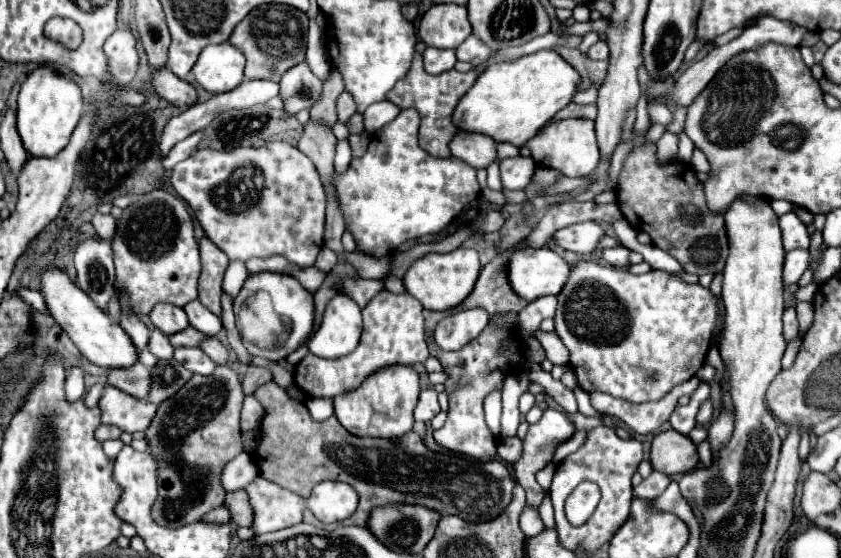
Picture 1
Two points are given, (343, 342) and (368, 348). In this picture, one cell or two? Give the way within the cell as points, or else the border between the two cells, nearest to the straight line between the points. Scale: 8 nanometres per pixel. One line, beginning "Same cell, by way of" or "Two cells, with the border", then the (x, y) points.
Two cells, with the border (310, 351), (321, 358), (328, 359), (340, 358), (353, 352), (357, 348), (362, 334), (362, 309)

